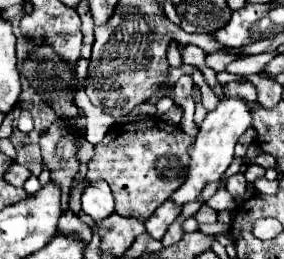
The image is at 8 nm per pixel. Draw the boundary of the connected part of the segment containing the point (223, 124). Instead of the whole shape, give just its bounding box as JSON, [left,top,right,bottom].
[171,83,257,207]

